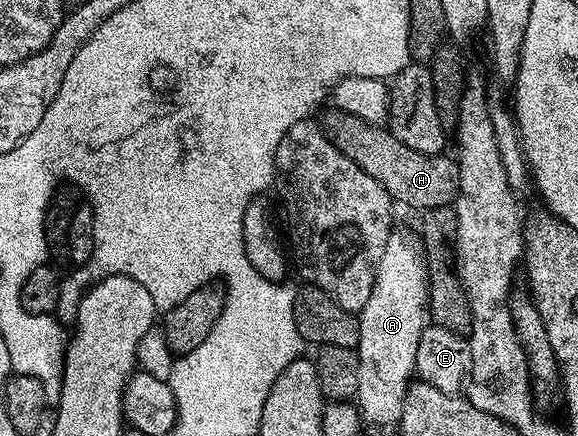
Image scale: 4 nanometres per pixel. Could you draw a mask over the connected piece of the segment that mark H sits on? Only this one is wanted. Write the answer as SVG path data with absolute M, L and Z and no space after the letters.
M328 110L328 114L321 118L321 125L331 143L345 152L353 164L369 172L369 176L373 176L373 180L377 180L377 184L381 184L381 188L385 188L387 195L398 205L400 202L403 206L412 206L415 212L422 212L454 203L459 195L459 164L454 157L447 158L446 153L413 152L413 148L401 144L390 129L374 126L357 116L349 116L344 110Z

